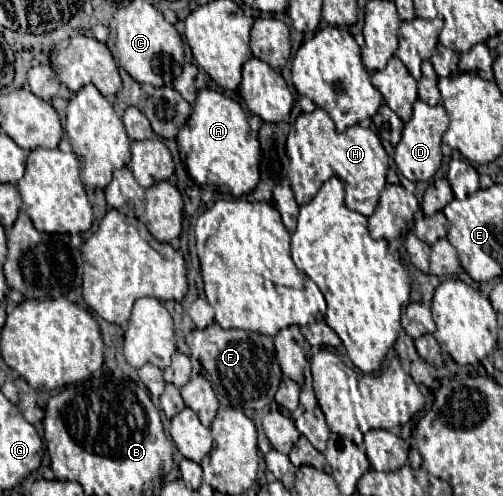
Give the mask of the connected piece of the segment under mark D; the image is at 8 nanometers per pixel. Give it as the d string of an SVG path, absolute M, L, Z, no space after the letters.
M417 99L413 105L413 117L405 123L403 135L399 145L395 147L395 163L399 171L409 179L409 181L427 181L431 179L437 169L441 167L441 137L449 127L449 115L443 105L427 105L425 101Z

